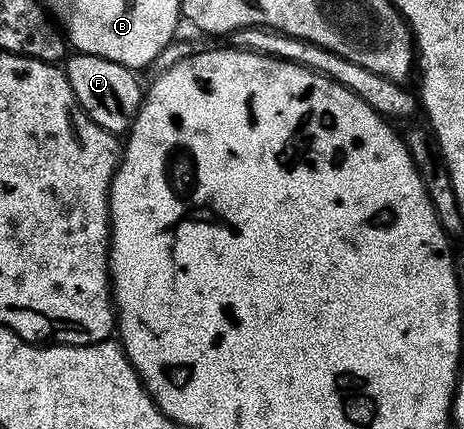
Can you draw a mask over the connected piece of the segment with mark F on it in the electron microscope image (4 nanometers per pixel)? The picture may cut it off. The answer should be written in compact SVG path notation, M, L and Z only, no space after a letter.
M74 51L64 61L63 67L79 106L88 114L91 122L114 134L128 133L143 99L143 84L141 88L137 81L138 73L119 62L111 62L111 58L99 58L95 54L79 51Z

